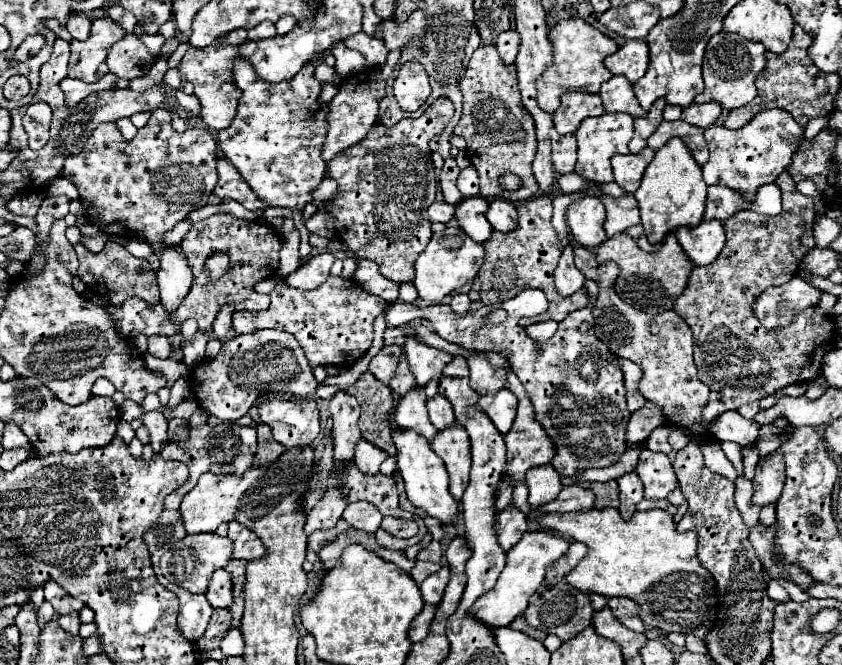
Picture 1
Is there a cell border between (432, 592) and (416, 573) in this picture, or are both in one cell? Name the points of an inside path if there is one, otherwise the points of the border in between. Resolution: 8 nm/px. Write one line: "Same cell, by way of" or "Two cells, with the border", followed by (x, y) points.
Two cells, with the border (419, 585), (421, 585), (429, 576), (431, 576), (431, 574), (435, 574), (435, 572), (438, 572), (442, 568), (442, 566)

